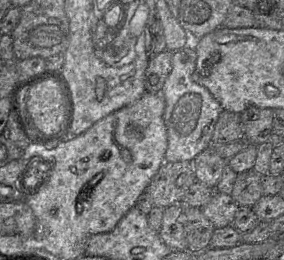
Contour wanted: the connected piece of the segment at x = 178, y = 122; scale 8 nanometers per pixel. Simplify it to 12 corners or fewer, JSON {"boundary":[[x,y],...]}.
{"boundary":[[195,49],[172,52],[161,90],[165,162],[210,148],[223,111],[192,79]]}

